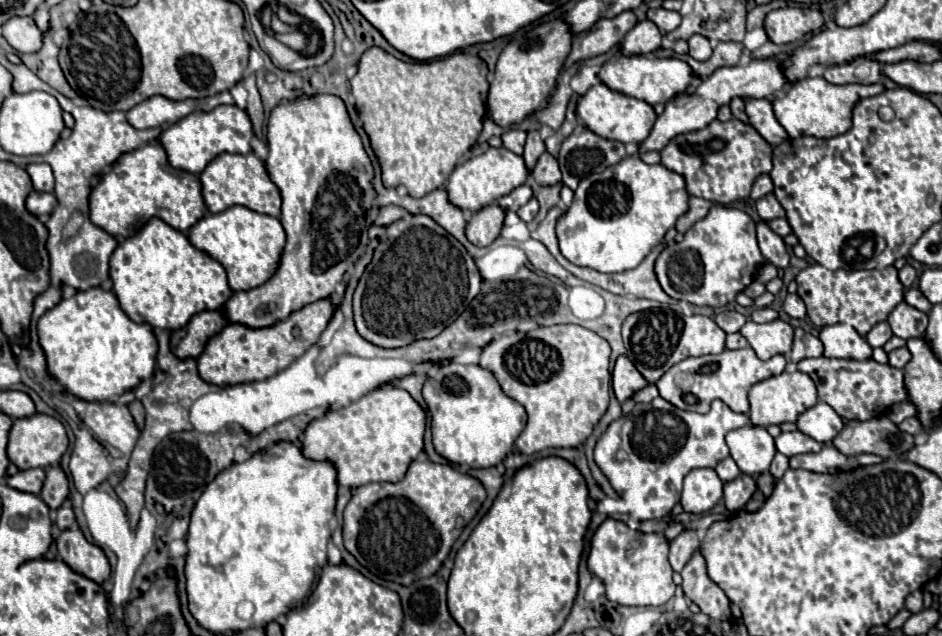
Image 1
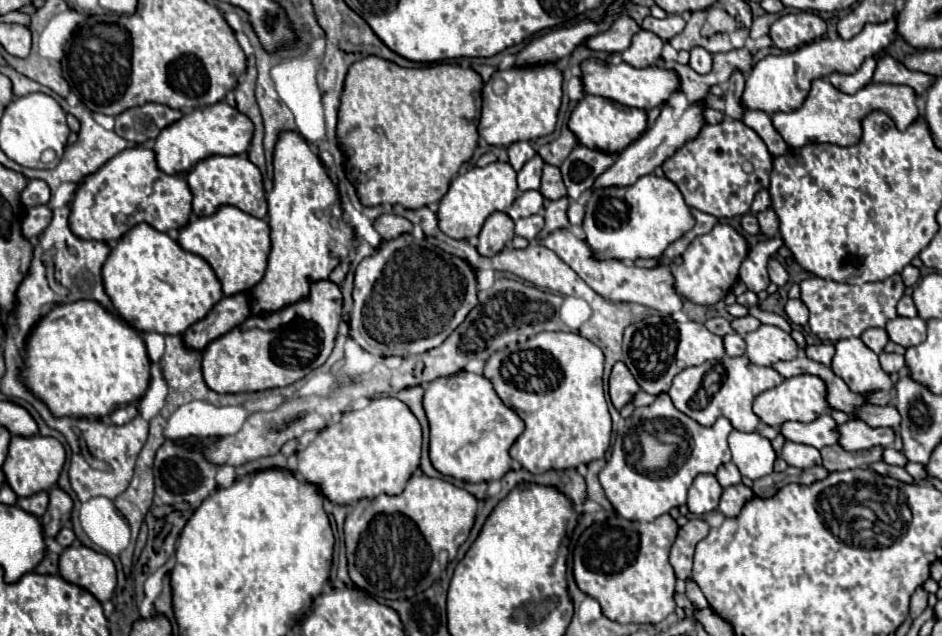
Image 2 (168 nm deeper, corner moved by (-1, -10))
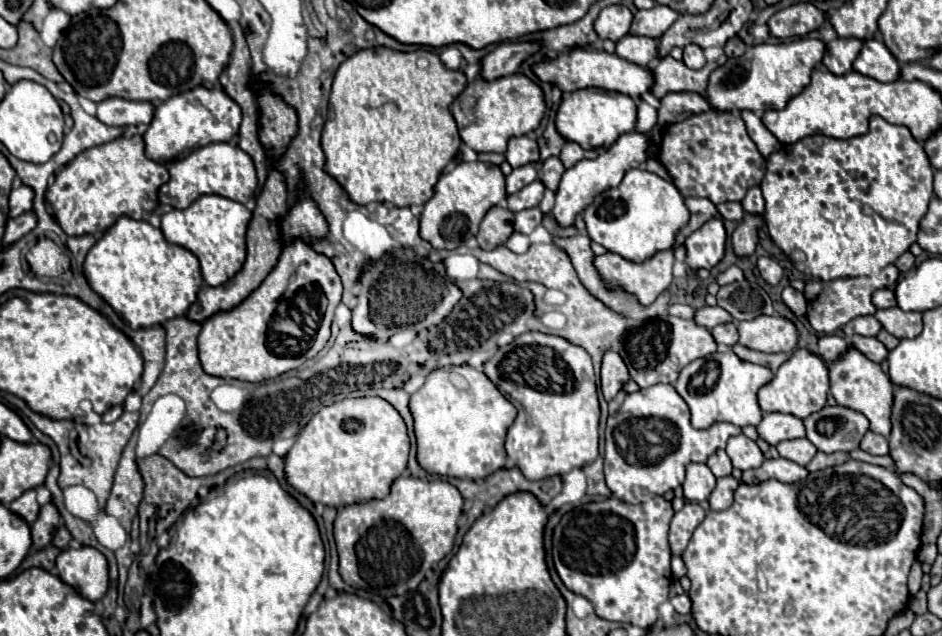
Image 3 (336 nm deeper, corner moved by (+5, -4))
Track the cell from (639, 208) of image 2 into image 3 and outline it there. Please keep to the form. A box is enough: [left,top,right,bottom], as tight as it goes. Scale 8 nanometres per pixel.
[583,168,689,262]

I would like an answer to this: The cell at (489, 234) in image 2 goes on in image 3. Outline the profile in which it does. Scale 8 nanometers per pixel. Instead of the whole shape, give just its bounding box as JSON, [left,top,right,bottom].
[477,206,513,250]

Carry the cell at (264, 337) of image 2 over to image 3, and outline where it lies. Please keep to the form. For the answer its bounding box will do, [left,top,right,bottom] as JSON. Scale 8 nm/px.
[199,240,341,382]

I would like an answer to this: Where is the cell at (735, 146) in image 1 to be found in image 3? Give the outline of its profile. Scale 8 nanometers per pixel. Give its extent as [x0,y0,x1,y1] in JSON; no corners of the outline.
[659,110,765,204]

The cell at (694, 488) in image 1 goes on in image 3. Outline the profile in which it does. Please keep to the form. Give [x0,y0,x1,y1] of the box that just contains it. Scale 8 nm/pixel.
[683,464,715,502]

